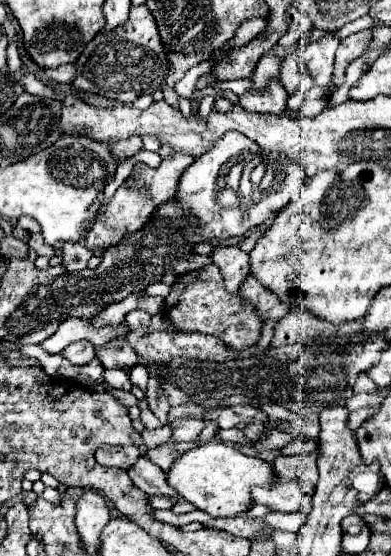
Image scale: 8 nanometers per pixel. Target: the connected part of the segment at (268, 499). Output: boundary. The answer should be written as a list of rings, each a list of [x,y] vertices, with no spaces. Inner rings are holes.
[[[316,452],[310,454],[296,454],[296,456],[278,456],[274,460],[274,472],[278,472],[280,482],[274,484],[274,488],[254,488],[252,498],[256,504],[266,504],[268,508],[276,512],[310,512],[310,500],[314,496],[314,484],[318,482],[318,470],[316,470]]]

